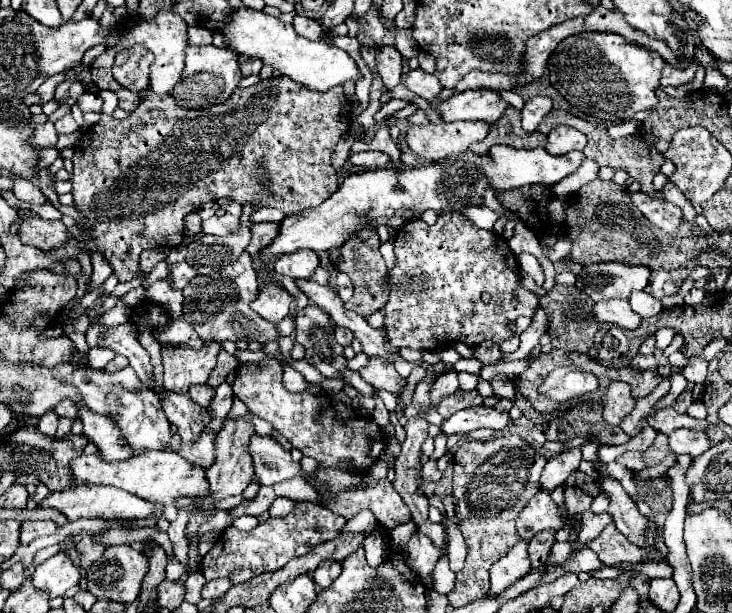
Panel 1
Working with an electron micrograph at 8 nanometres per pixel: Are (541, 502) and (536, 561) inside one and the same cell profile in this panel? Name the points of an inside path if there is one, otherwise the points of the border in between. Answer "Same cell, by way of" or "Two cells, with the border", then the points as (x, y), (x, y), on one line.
Two cells, with the border (528, 543), (531, 541), (531, 538), (535, 537), (535, 534), (543, 532), (543, 530), (553, 529), (554, 531), (556, 531)

